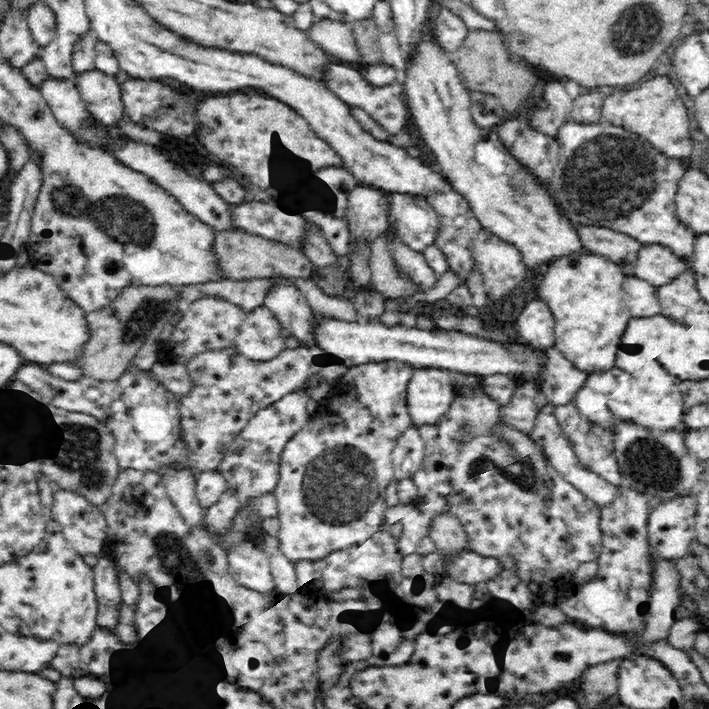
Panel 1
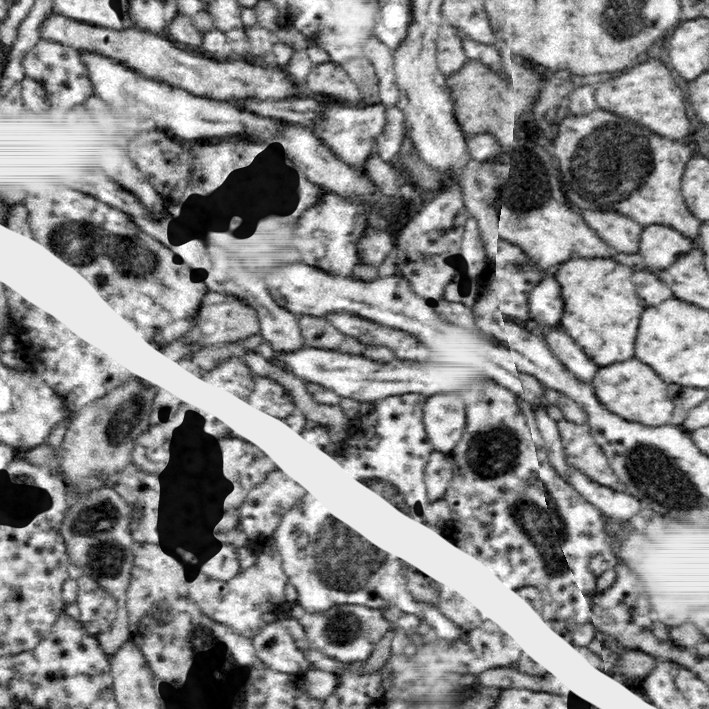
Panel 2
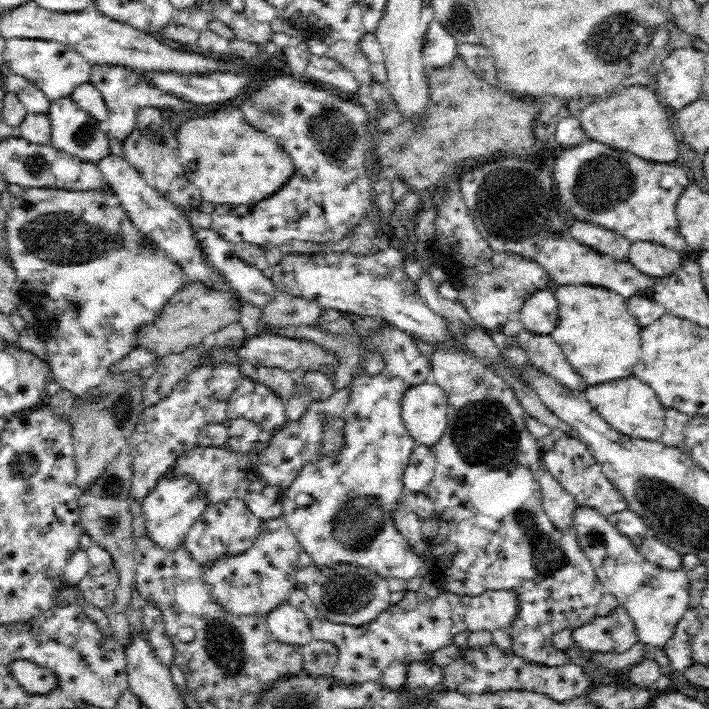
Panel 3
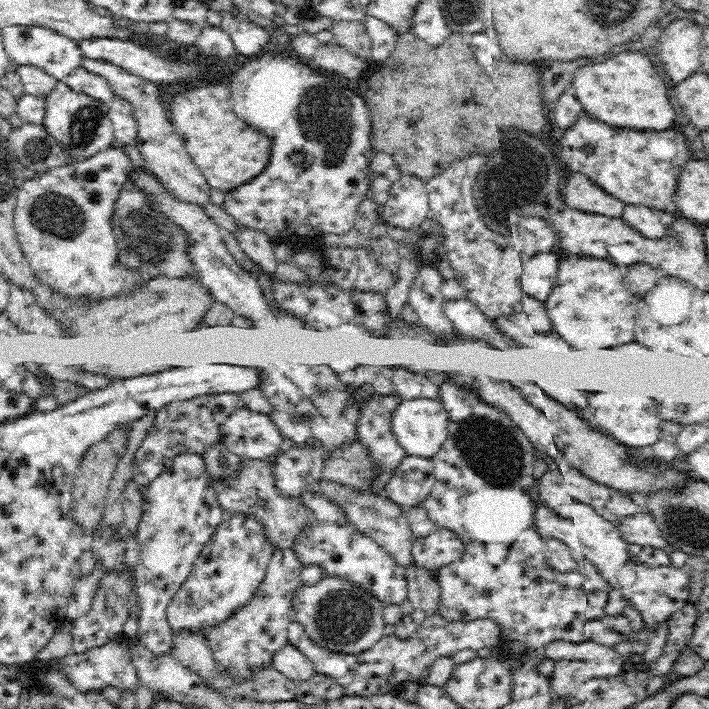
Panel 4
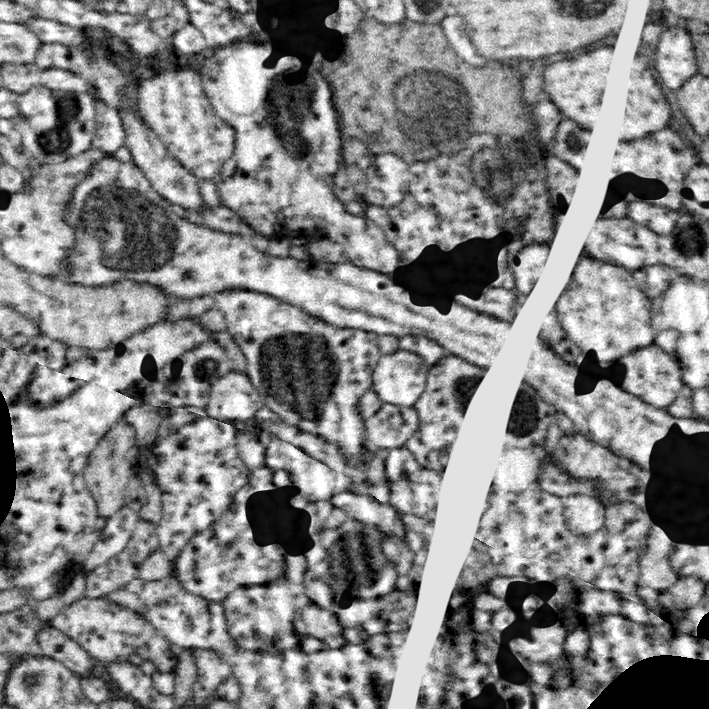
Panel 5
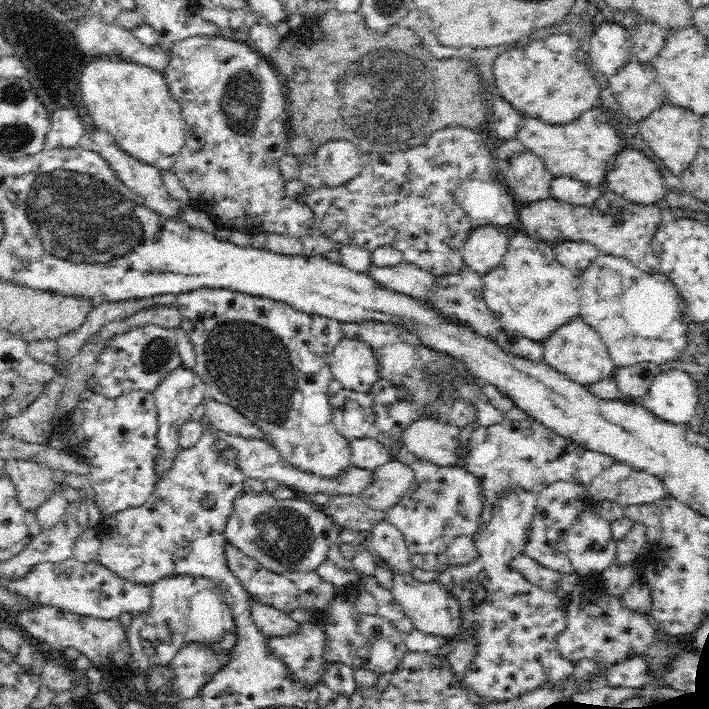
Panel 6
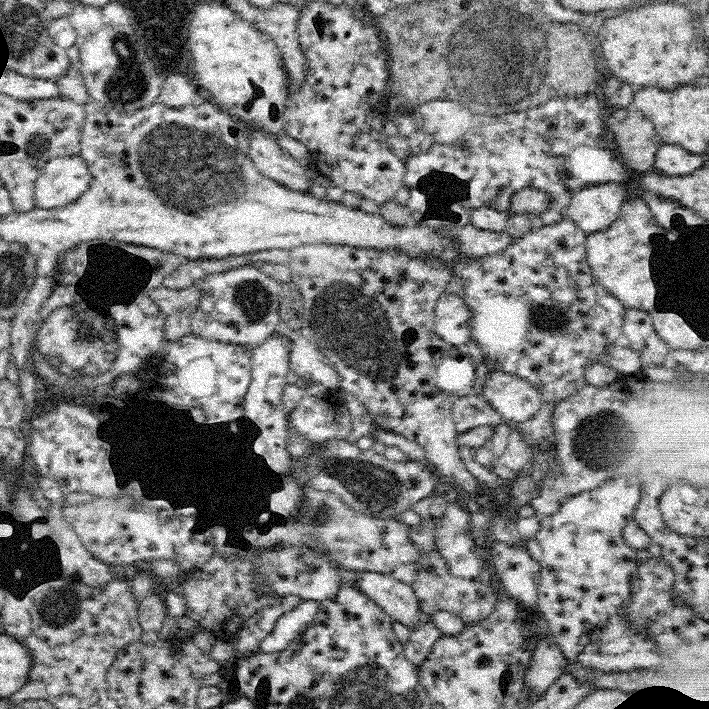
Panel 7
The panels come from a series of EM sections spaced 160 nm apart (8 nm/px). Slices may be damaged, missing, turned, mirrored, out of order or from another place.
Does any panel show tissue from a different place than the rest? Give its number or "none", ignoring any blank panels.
none

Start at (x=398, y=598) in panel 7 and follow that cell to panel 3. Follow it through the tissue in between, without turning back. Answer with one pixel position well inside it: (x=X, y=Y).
(x=288, y=624)

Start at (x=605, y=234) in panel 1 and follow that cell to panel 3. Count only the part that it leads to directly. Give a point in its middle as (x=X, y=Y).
(x=592, y=234)

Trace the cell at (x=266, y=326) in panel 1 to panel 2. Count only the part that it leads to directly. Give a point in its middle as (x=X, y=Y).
(x=268, y=400)

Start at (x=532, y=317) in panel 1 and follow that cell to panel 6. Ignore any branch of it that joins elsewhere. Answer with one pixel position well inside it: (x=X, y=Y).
(x=485, y=247)

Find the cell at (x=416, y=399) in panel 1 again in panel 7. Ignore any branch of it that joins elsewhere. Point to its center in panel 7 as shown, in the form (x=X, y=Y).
(x=452, y=321)

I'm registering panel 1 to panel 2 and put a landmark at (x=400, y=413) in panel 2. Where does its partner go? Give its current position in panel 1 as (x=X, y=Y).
(x=376, y=376)

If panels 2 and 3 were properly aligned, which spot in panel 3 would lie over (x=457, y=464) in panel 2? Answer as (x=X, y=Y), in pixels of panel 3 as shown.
(x=445, y=464)

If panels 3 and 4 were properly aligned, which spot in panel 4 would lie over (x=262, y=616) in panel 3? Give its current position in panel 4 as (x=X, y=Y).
(x=262, y=652)

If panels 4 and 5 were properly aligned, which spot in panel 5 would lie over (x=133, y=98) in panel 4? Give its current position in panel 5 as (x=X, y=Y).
(x=110, y=95)

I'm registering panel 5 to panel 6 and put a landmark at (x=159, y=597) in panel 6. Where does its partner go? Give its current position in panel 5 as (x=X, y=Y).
(x=225, y=612)

